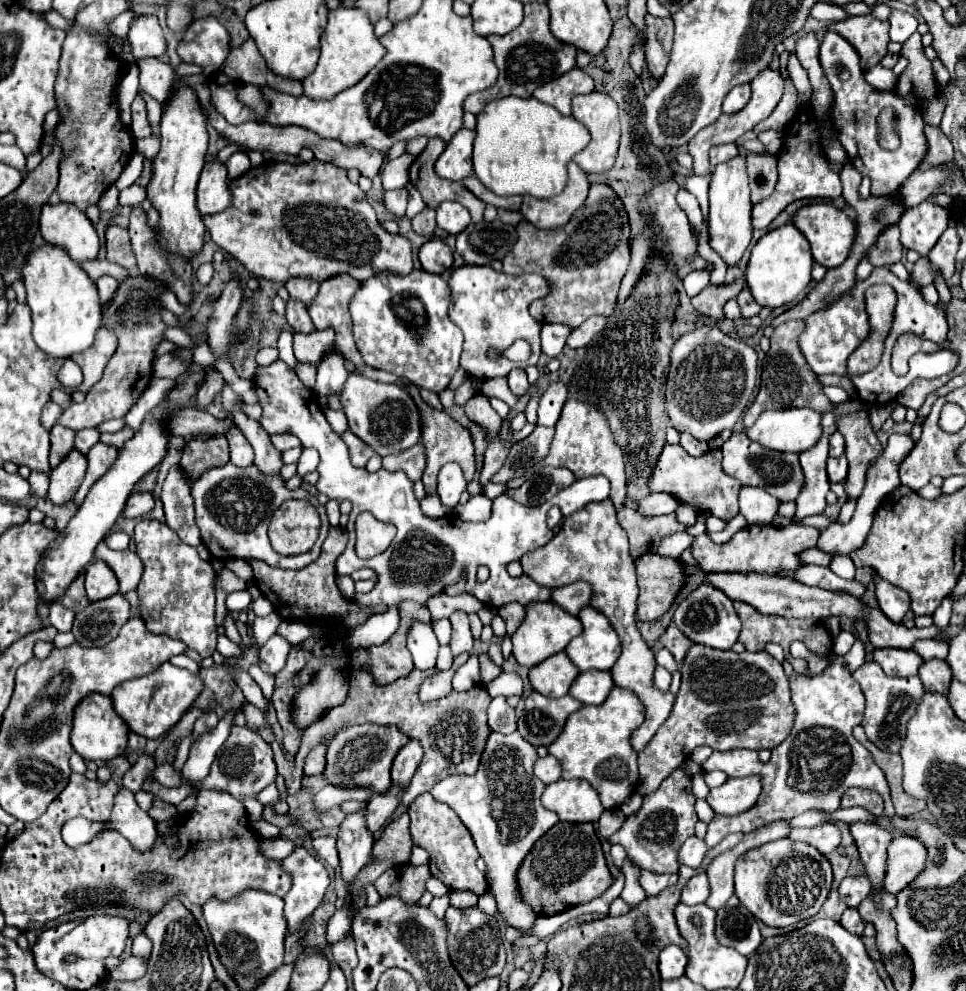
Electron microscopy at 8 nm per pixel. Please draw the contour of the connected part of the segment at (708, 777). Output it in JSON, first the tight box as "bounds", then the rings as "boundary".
{"bounds":[705,770,727,788],"boundary":[[[713,770],[713,772],[705,772],[705,782],[709,788],[717,788],[727,780],[727,774],[721,770]]]}

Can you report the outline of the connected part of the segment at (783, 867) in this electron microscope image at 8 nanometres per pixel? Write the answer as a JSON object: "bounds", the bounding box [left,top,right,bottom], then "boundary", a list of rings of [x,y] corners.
{"bounds":[735,840,833,928],"boundary":[[[775,840],[745,852],[735,864],[735,896],[767,926],[785,928],[817,916],[833,884],[829,860],[805,842]]]}

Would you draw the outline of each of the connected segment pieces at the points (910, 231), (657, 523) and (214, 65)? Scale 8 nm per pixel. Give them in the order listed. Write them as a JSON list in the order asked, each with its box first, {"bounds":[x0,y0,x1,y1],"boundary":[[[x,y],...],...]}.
[{"bounds":[901,200,947,256],"boundary":[[[925,200],[923,204],[905,210],[905,216],[901,216],[901,244],[905,248],[917,250],[921,256],[927,256],[929,250],[937,244],[939,236],[947,230],[947,222],[947,210]]]},{"bounds":[617,508,687,558],"boundary":[[[623,508],[617,512],[621,528],[629,536],[629,546],[631,546],[631,558],[639,558],[641,554],[656,553],[659,540],[673,534],[673,532],[683,532],[687,530],[675,514],[665,514],[665,516],[641,516],[633,512],[631,508]]]},{"bounds":[177,18,229,74],"boundary":[[[213,18],[195,20],[183,34],[177,54],[183,62],[201,66],[205,74],[219,72],[229,56],[229,34]]]}]

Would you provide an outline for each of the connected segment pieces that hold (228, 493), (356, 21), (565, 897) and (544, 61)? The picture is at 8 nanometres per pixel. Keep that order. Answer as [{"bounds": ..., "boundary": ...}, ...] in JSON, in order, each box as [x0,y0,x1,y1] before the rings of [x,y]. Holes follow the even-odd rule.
[{"bounds":[191,462,329,570],"boundary":[[[229,462],[221,468],[211,468],[209,472],[205,472],[205,476],[201,476],[201,480],[197,480],[191,486],[191,496],[195,500],[195,520],[201,530],[203,544],[207,546],[207,550],[211,552],[213,558],[221,558],[221,560],[251,556],[253,560],[263,560],[269,566],[277,566],[277,568],[289,568],[289,570],[305,568],[305,564],[311,564],[319,556],[321,544],[329,530],[329,520],[327,520],[325,508],[323,508],[323,504],[319,504],[319,500],[313,494],[305,492],[303,488],[287,490],[281,476],[279,476],[279,480],[265,480],[265,476],[261,476],[255,466],[243,470],[243,468],[235,468]],[[289,498],[309,500],[313,506],[317,506],[317,512],[321,516],[321,532],[319,532],[315,546],[309,552],[297,554],[297,556],[283,556],[283,554],[275,552],[271,548],[271,542],[267,536],[267,526],[271,520],[271,514],[283,504],[283,500],[289,500]]]},{"bounds":[303,8,385,100],"boundary":[[[335,8],[329,10],[329,20],[321,36],[321,58],[313,74],[303,80],[305,96],[313,100],[329,100],[341,90],[357,84],[385,54],[385,48],[373,34],[373,24],[367,12],[357,8]]]},{"bounds":[517,822,615,914],"boundary":[[[589,822],[555,824],[533,846],[533,852],[529,852],[529,856],[521,864],[517,878],[519,888],[525,894],[525,900],[529,900],[531,908],[537,914],[557,914],[569,910],[571,906],[591,902],[603,896],[603,892],[615,882],[607,868],[595,826]]]},{"bounds":[463,2,577,114],"boundary":[[[539,2],[525,4],[525,18],[513,32],[505,36],[491,34],[487,36],[487,40],[495,52],[495,66],[499,68],[499,78],[491,88],[471,94],[463,102],[463,110],[471,114],[479,114],[487,102],[497,98],[505,98],[505,96],[531,98],[535,88],[547,84],[549,80],[555,80],[557,76],[577,66],[577,48],[561,40],[555,40],[555,36],[549,30],[549,8]]]}]

